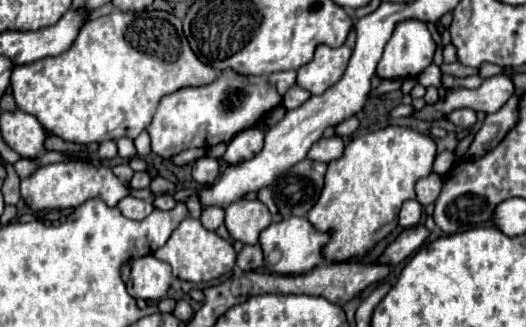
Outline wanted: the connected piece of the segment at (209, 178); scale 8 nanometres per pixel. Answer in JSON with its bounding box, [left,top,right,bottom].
[193,156,219,186]

